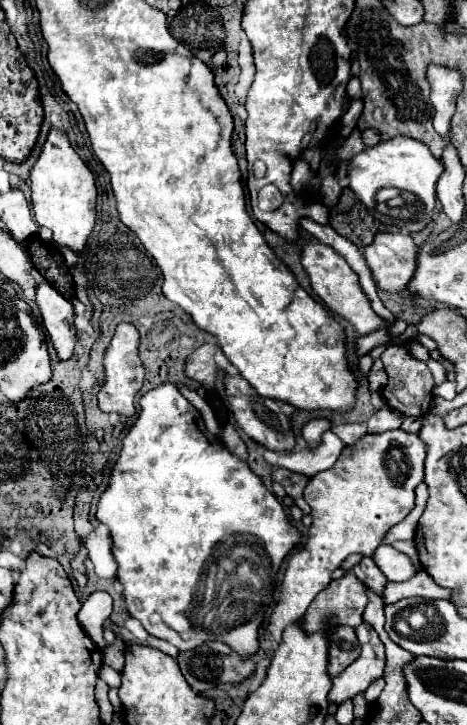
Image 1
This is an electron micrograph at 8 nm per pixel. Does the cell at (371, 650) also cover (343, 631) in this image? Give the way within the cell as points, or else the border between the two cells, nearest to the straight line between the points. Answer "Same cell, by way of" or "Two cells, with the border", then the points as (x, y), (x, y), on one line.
Two cells, with the border (332, 679), (339, 676), (348, 666), (351, 666), (352, 662), (355, 662), (360, 655), (361, 646), (355, 629)

